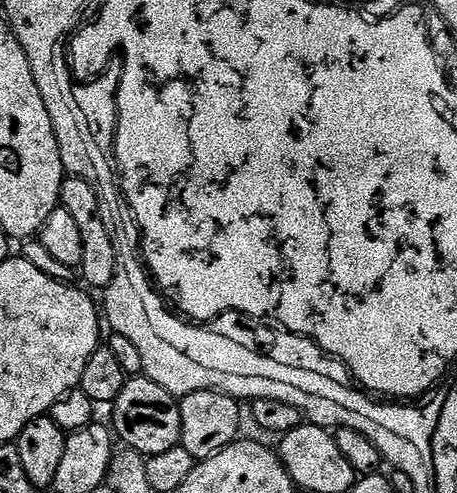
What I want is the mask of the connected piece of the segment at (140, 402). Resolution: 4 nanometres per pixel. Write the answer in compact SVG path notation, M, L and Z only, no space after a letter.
M146 376L128 377L125 388L121 388L121 396L113 404L115 410L115 426L113 434L119 438L124 447L135 450L138 454L150 456L157 452L169 452L169 448L180 445L181 412L179 398L171 395Z

